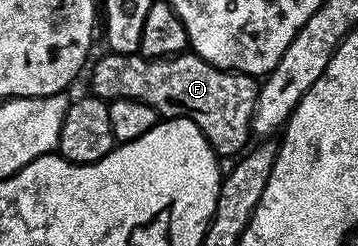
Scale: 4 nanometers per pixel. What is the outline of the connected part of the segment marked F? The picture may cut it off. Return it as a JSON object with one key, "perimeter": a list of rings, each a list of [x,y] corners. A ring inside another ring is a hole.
{"perimeter":[[[106,51],[103,54],[90,73],[89,92],[93,96],[100,97],[107,103],[111,101],[148,103],[148,107],[152,107],[158,113],[159,118],[183,117],[188,119],[192,123],[196,123],[196,127],[200,127],[200,131],[208,139],[208,143],[219,158],[237,158],[247,148],[246,140],[251,140],[252,137],[250,124],[256,107],[259,86],[259,82],[251,74],[218,69],[193,51],[180,53],[177,57],[143,57],[139,52],[112,53]]]}

